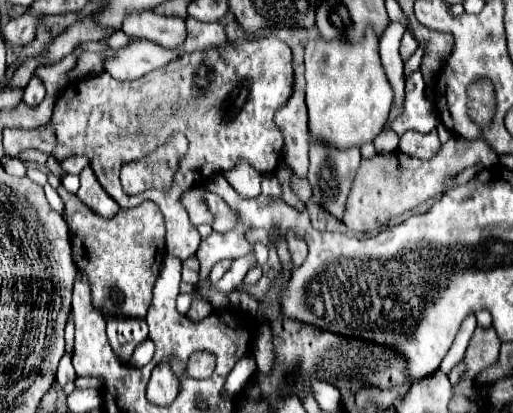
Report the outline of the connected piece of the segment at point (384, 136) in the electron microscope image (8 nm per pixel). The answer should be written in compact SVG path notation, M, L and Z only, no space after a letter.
M388 127L374 139L374 147L376 147L376 151L378 153L392 153L392 151L396 151L398 149L398 135L394 135Z

